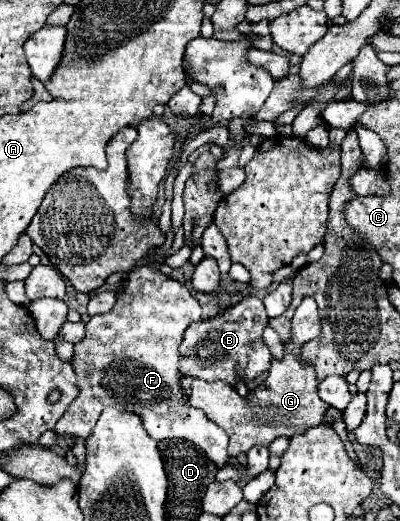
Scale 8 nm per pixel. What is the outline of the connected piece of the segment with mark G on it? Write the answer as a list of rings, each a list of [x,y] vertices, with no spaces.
[[[305,297],[295,311],[293,317],[293,339],[283,345],[285,357],[283,361],[273,359],[269,375],[265,383],[251,391],[247,399],[243,399],[233,387],[223,381],[207,383],[203,379],[195,379],[187,393],[191,407],[203,409],[205,415],[217,423],[229,435],[229,455],[237,457],[239,453],[247,453],[253,445],[269,445],[277,437],[293,437],[297,433],[305,433],[309,427],[321,423],[325,411],[329,409],[317,395],[317,379],[311,367],[303,367],[299,361],[299,349],[303,343],[319,337],[321,321],[317,313],[315,299]]]

